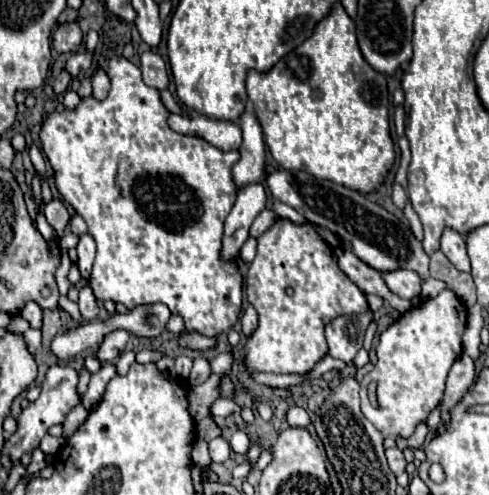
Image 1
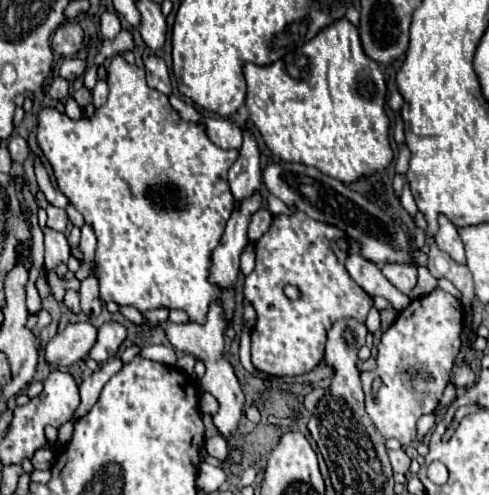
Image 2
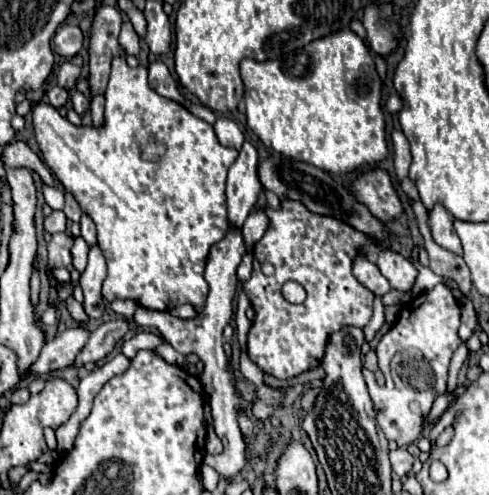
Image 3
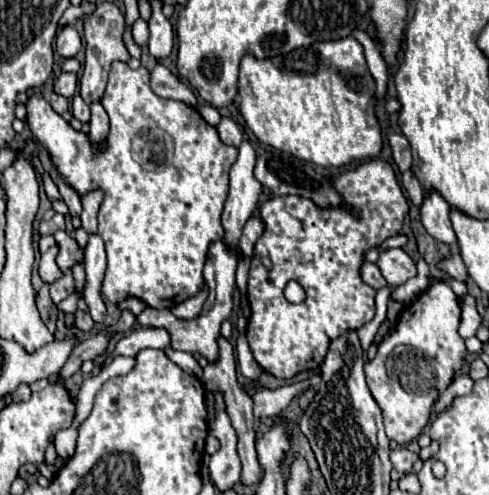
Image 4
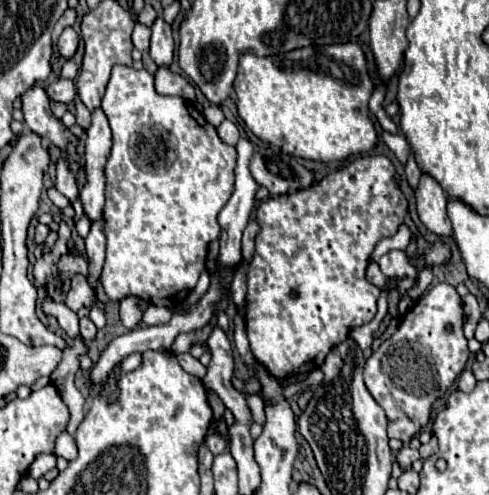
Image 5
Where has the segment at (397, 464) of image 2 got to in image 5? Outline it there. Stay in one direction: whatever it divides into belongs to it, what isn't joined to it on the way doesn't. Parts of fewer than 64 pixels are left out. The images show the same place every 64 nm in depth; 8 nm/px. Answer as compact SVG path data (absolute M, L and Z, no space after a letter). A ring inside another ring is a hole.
M404 446L398 454L396 454L396 460L400 462L400 466L402 468L408 468L414 460L418 460L420 458L420 452L418 450L414 450L414 448L410 448L410 446Z

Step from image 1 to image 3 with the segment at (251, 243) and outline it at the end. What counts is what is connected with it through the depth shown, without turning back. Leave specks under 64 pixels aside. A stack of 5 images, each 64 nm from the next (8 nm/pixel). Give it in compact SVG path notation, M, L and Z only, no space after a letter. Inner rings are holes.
M244 254L242 256L242 262L238 266L238 280L240 282L246 282L250 278L250 272L252 272L252 254Z

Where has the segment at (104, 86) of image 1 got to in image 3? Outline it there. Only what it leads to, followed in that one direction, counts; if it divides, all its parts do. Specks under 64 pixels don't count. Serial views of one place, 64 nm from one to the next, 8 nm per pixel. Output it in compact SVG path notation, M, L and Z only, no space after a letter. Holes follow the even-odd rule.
M104 96L92 98L90 110L92 110L92 124L96 124L96 128L100 128L100 124L104 124Z

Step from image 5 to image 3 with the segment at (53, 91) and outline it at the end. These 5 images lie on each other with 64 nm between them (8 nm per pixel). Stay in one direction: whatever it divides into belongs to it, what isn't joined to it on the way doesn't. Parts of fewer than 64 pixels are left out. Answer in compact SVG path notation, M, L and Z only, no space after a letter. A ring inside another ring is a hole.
M66 62L66 64L62 64L62 68L60 68L60 74L58 74L58 84L60 84L60 88L64 88L64 90L72 90L74 88L74 84L76 84L76 80L78 80L78 76L80 76L80 66L72 66L70 62Z

